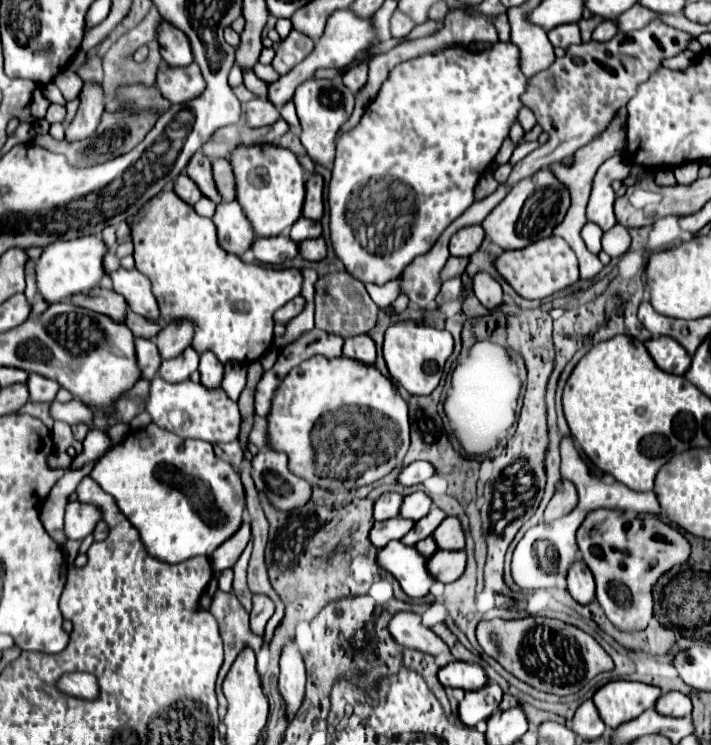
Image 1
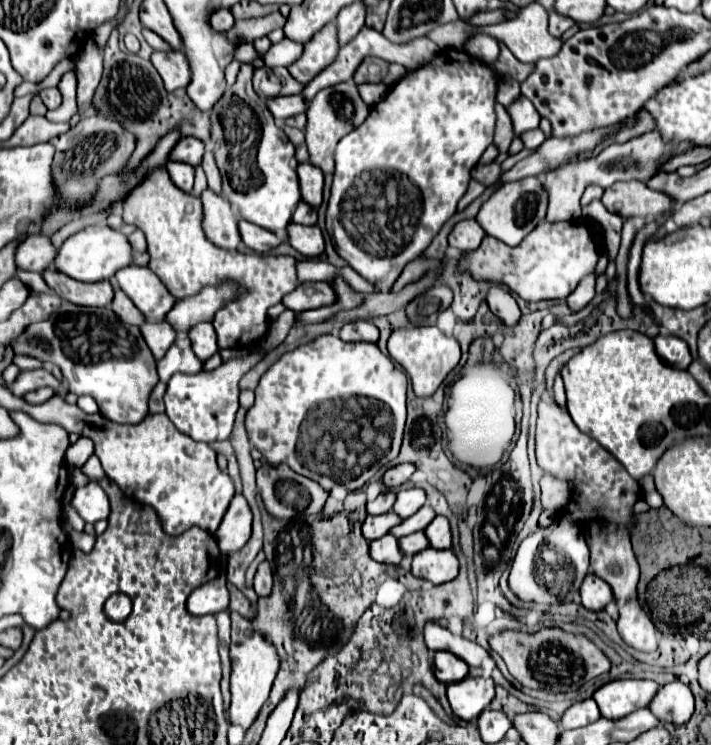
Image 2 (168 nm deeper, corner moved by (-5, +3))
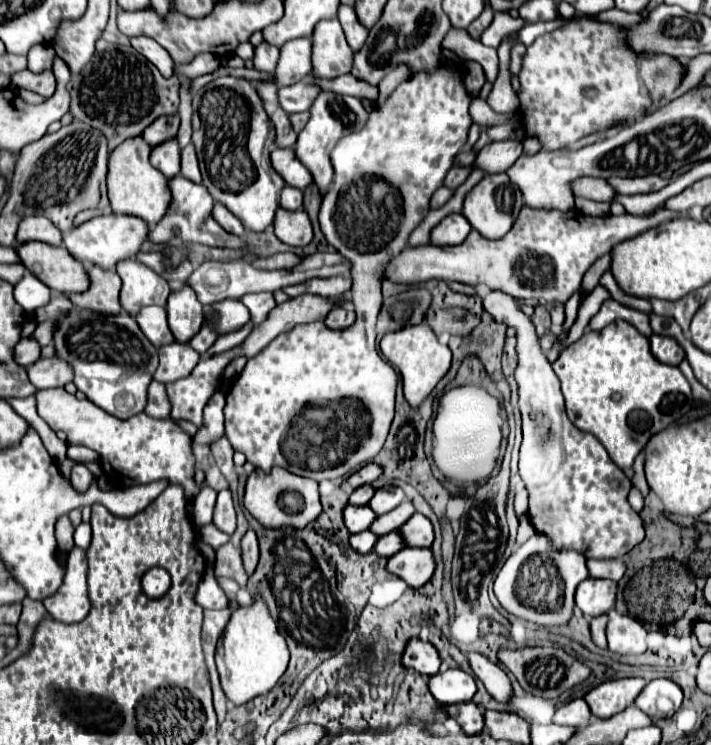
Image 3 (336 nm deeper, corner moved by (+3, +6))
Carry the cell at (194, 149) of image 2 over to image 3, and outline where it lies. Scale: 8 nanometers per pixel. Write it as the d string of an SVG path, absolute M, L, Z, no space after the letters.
M161 116L157 118L153 124L149 124L143 132L143 138L149 146L157 146L157 142L165 142L169 138L177 136L177 128L179 128L179 116Z

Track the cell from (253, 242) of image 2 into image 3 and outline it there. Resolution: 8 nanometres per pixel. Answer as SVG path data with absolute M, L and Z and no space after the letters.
M215 202L213 206L213 218L217 220L217 224L221 228L225 228L229 234L237 234L237 236L243 236L245 234L245 228L241 226L241 220L237 220L223 204Z

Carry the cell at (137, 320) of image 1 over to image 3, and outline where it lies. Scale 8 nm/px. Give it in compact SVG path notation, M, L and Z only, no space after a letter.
M91 266L89 274L89 288L79 294L67 294L67 298L87 310L95 310L101 314L117 314L121 312L119 306L119 290L121 278L115 270L103 270L99 266Z

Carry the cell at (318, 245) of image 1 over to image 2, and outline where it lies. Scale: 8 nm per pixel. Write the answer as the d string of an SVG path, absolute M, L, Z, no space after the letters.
M289 225L289 243L305 257L319 257L323 253L323 233L315 227L303 227L303 225Z

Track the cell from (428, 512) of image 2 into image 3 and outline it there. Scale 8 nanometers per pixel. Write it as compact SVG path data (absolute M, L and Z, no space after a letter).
M405 500L405 502L401 502L395 510L377 516L377 518L373 520L373 524L369 526L369 530L371 530L373 534L377 534L377 536L395 532L395 530L399 530L399 528L407 522L407 518L411 518L411 514L415 514L415 508L413 508L411 502Z

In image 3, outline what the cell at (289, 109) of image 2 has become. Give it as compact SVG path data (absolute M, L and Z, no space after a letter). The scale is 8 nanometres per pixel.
M301 80L293 86L279 88L279 104L289 112L305 112L311 108L313 100L319 96L321 88L309 80Z

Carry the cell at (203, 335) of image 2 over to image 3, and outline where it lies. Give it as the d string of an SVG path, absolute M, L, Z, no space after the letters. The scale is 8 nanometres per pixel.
M187 284L169 294L167 314L169 314L169 328L177 342L189 342L191 336L201 330L205 320L203 306L197 300L193 288Z

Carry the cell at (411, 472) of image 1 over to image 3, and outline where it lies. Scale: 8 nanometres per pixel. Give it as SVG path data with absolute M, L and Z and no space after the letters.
M365 464L361 470L357 470L355 474L351 474L345 480L345 484L349 484L351 488L357 488L357 486L363 486L363 484L371 484L379 476L381 476L381 466L377 466L377 464Z

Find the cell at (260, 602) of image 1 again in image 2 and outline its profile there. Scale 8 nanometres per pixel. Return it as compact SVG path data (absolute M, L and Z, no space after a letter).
M263 561L257 569L257 575L255 575L255 583L253 583L253 589L259 597L269 597L271 591L273 591L273 575L271 575L271 567L267 561Z

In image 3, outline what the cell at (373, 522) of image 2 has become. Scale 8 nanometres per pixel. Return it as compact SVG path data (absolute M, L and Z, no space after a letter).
M347 504L343 508L343 522L345 522L345 528L351 534L367 530L373 520L375 520L375 514L373 514L373 510L369 510L369 506L351 506L351 504Z

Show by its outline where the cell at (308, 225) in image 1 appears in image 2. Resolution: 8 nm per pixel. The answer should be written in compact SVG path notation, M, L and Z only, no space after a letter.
M301 201L301 205L297 205L297 209L293 213L293 223L299 223L299 225L317 225L317 211L311 205L305 205Z

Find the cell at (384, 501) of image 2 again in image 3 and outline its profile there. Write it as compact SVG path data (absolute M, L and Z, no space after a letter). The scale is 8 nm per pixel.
M363 484L357 490L353 490L353 494L349 496L349 504L353 504L353 506L365 506L369 502L369 496L373 496L373 486Z

